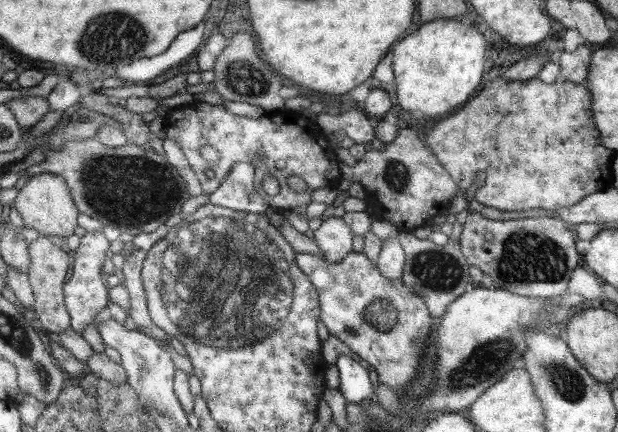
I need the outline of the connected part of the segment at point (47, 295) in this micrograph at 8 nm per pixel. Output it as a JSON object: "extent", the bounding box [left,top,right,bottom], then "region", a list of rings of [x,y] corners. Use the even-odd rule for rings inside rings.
{"extent":[28,235,72,336],"region":[[[40,235],[36,241],[28,245],[31,264],[29,264],[28,279],[32,284],[33,293],[36,297],[34,304],[34,319],[39,323],[39,327],[46,331],[50,336],[72,327],[71,314],[65,309],[63,301],[63,290],[67,281],[67,269],[69,269],[69,255],[63,251],[62,247],[53,245],[49,236]]]}

